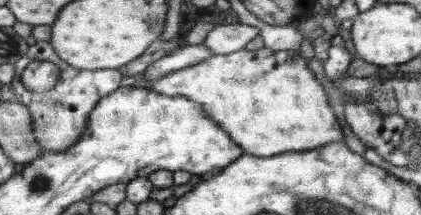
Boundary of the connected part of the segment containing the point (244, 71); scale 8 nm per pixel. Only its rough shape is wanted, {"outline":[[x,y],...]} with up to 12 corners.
{"outline":[[299,50],[212,55],[135,86],[183,96],[245,154],[343,142]]}

